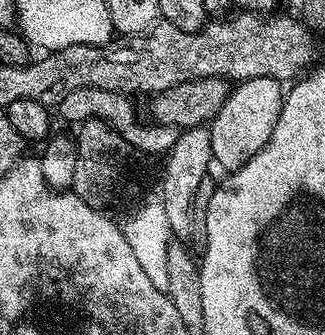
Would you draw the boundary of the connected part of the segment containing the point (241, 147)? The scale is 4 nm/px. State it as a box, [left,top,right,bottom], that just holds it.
[208,77,284,171]

